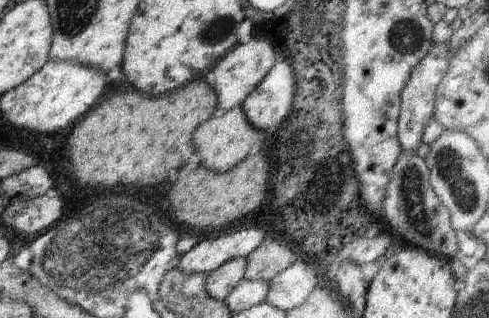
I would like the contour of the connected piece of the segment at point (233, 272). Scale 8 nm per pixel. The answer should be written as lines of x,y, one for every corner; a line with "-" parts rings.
235,258
219,266
207,275
207,293
216,300
223,301
244,279
245,258

